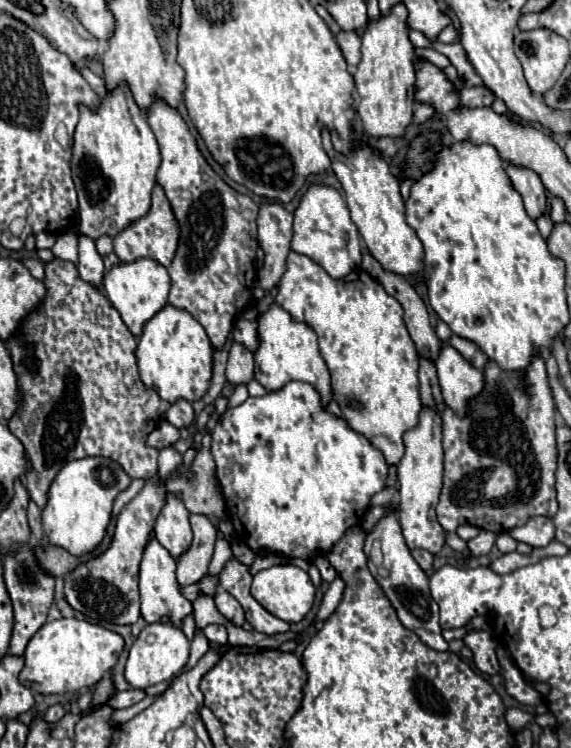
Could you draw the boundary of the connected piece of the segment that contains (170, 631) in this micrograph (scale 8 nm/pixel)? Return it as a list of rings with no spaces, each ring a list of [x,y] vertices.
[[[163,616],[163,620],[155,622],[155,624],[147,624],[139,638],[135,640],[135,644],[129,650],[129,660],[125,666],[125,678],[133,688],[147,688],[151,684],[157,682],[165,682],[171,680],[189,660],[189,640],[185,638],[181,628],[175,628],[175,624],[171,624],[171,620],[167,620],[167,616]]]

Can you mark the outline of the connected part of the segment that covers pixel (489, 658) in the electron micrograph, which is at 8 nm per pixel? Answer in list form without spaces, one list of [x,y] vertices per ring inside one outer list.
[[[469,630],[463,636],[463,642],[465,642],[465,646],[471,648],[475,666],[481,672],[485,672],[485,674],[497,674],[501,670],[499,662],[497,662],[497,656],[495,656],[497,642],[495,642],[493,634],[489,634],[485,630]]]

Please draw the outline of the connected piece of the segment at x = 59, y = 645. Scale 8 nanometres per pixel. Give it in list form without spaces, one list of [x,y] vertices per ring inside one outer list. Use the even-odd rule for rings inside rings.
[[[59,618],[43,624],[25,648],[25,666],[19,682],[39,694],[69,694],[81,688],[93,688],[105,674],[113,670],[123,652],[123,638],[103,626],[77,618]]]

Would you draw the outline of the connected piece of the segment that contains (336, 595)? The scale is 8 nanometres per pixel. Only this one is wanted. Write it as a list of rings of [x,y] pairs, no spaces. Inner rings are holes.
[[[335,578],[329,586],[329,590],[325,592],[323,600],[321,600],[321,606],[319,606],[319,612],[315,614],[315,620],[325,620],[333,614],[333,610],[337,608],[341,596],[343,596],[343,588],[345,588],[345,582],[341,578]]]

